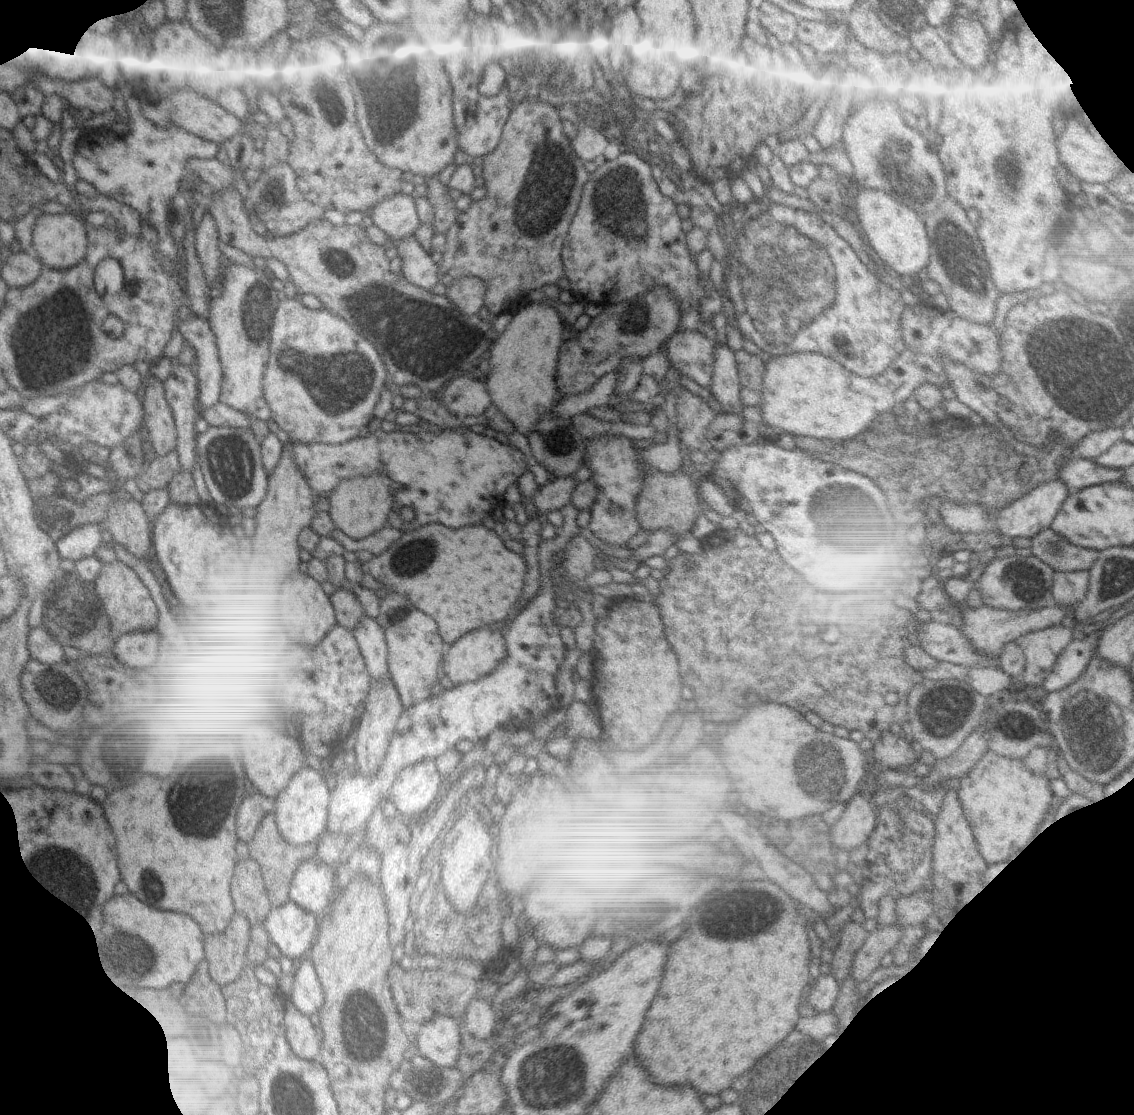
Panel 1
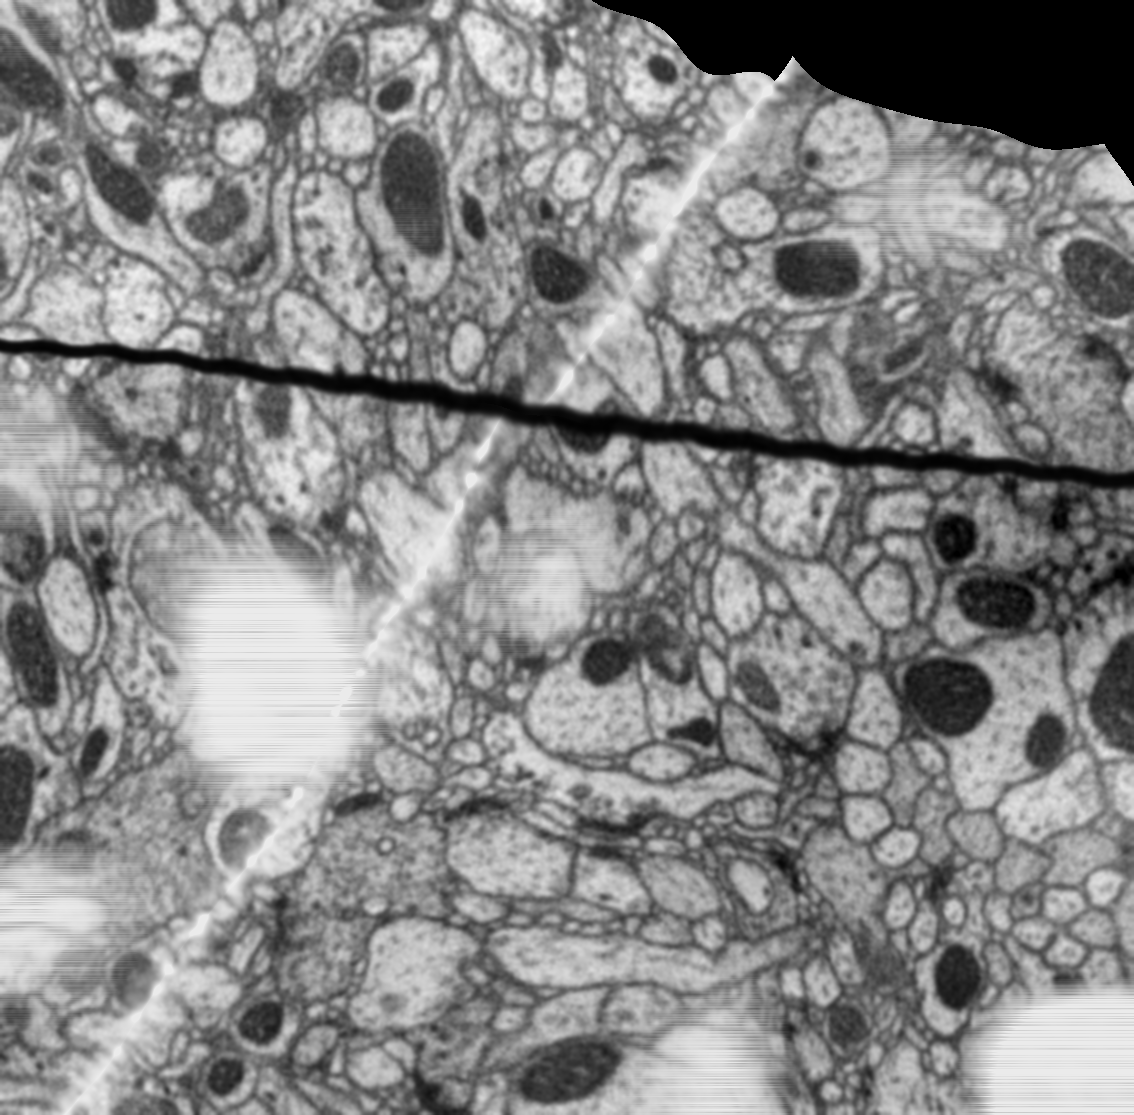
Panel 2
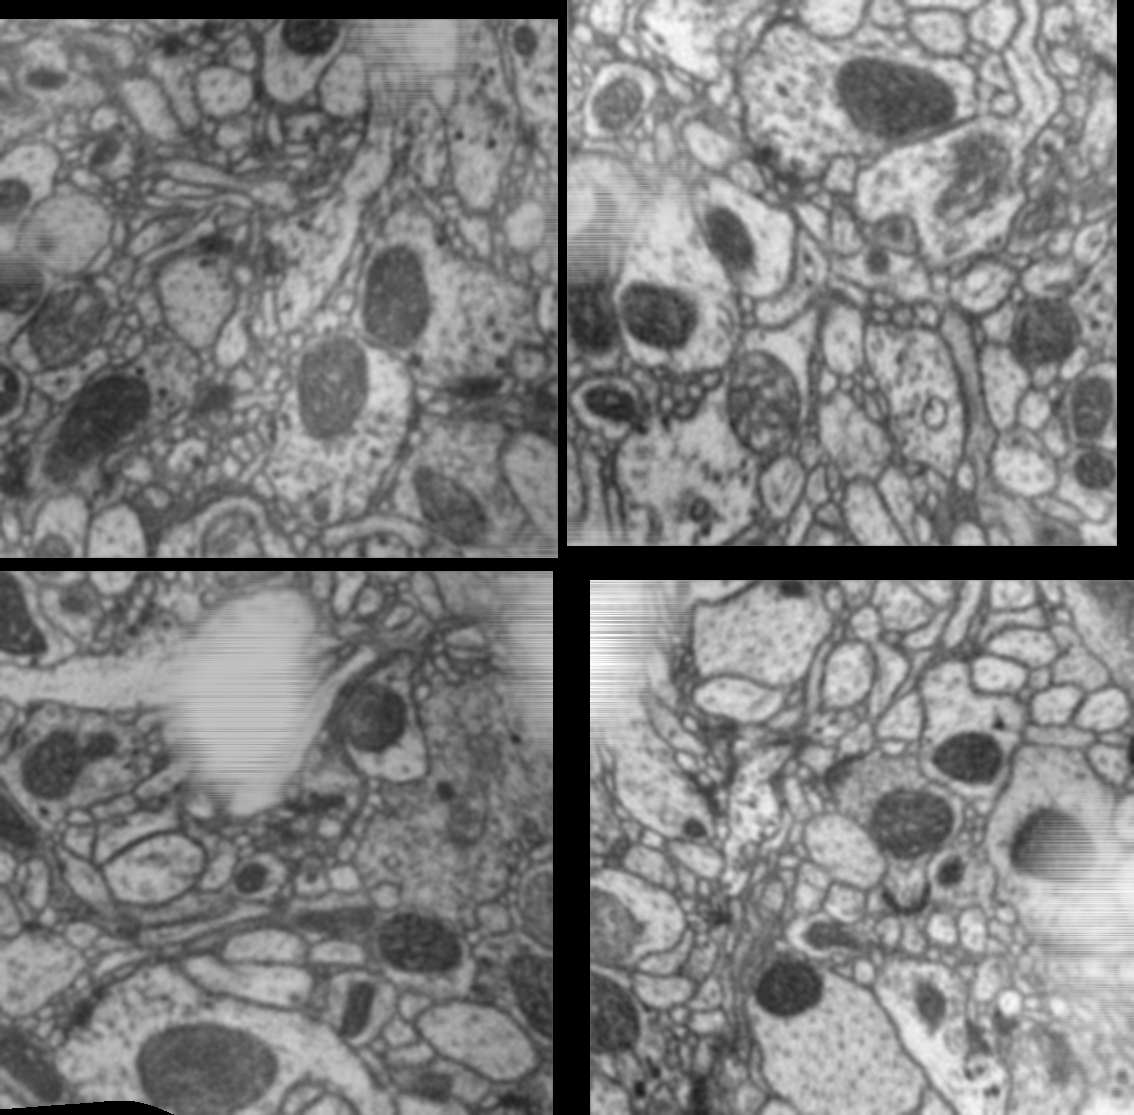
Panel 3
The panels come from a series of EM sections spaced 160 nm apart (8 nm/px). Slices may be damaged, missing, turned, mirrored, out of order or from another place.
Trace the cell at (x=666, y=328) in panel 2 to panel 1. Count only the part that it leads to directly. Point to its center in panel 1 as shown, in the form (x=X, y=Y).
(x=200, y=335)

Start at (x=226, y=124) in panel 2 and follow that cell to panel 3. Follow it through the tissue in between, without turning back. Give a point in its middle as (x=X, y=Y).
(x=343, y=88)

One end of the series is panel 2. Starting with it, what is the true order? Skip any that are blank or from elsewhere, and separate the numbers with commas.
2, 1, 3

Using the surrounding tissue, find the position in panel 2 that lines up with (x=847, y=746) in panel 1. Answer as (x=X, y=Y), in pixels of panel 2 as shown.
(x=354, y=1003)

